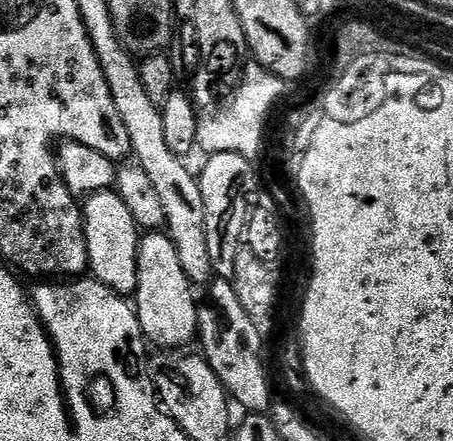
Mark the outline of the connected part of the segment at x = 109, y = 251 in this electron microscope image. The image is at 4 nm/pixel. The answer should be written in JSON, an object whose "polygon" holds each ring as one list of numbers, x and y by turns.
{"polygon":[[109,189,87,196,82,203,82,214,91,278,122,296,135,296,138,285,138,249,142,232,134,221,134,213,126,209,126,201,122,201,122,197,115,190]]}

